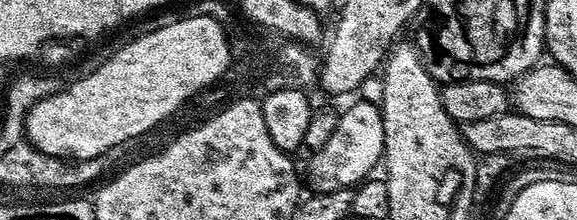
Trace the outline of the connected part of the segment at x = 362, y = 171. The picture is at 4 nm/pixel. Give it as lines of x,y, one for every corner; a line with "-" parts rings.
359,101
355,105
355,109
359,113
367,113
367,129
363,129
361,122
355,121
353,114
342,114
333,135
329,135
327,142
310,154
311,162
307,165
305,181
306,184
308,181
312,185
310,188
316,193
332,193
338,189
351,189
370,174
367,172
370,171
371,165
380,164
383,156
383,144
385,143
385,127
383,126
383,115
380,106
376,102
374,105
371,101

